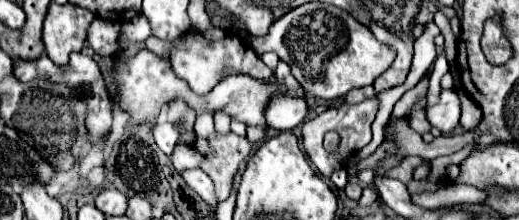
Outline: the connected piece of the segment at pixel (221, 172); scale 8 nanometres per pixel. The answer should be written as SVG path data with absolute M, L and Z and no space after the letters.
M215 133L209 139L209 143L215 149L215 153L205 157L205 161L201 163L201 169L209 177L213 177L219 201L225 201L231 191L233 175L237 173L239 165L249 157L253 145L247 141L247 137L239 137L235 133L229 133L229 135Z

